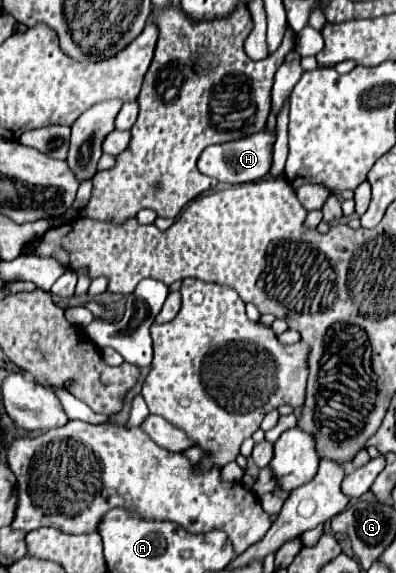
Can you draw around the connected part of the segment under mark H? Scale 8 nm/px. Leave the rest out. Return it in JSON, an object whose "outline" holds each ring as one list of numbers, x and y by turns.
{"outline":[[263,129,263,131,259,131,255,135,249,135,249,137,241,137,241,139,229,141,229,143,221,143,221,145,211,145,201,153,201,157,197,161,197,167,203,175,209,175,209,177,217,177,219,169,221,169,221,183,259,181,269,173,275,139,277,139,275,129]]}

